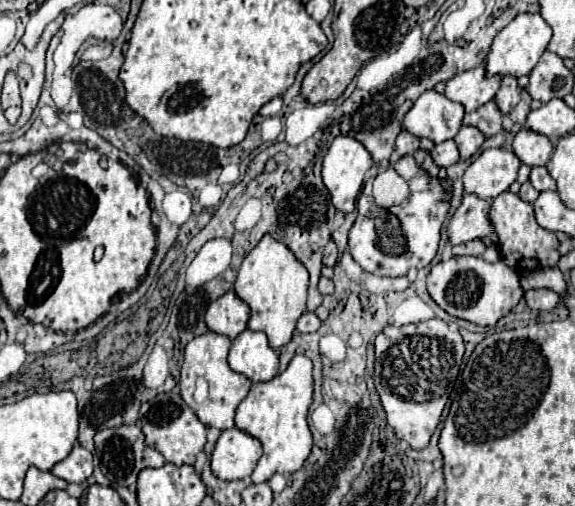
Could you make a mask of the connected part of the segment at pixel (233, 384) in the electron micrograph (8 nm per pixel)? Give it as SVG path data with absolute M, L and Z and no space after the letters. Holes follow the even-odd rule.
M208 331L202 337L196 337L194 341L190 341L190 345L186 345L184 363L182 363L182 377L180 377L180 395L182 395L182 399L196 411L198 419L206 427L218 427L222 431L234 427L236 407L246 397L246 393L252 385L250 379L246 379L240 373L234 373L228 367L228 363L226 363L228 349L230 349L230 339L226 335L218 335L218 333ZM198 379L204 379L208 383L208 397L202 403L194 401L194 397L192 397Z

